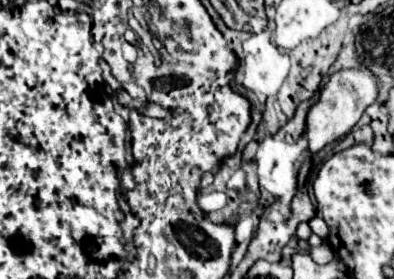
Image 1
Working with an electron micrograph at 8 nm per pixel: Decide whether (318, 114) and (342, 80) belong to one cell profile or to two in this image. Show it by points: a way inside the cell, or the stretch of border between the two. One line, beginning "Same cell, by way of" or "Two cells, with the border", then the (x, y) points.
Same cell, by way of (334, 115)

